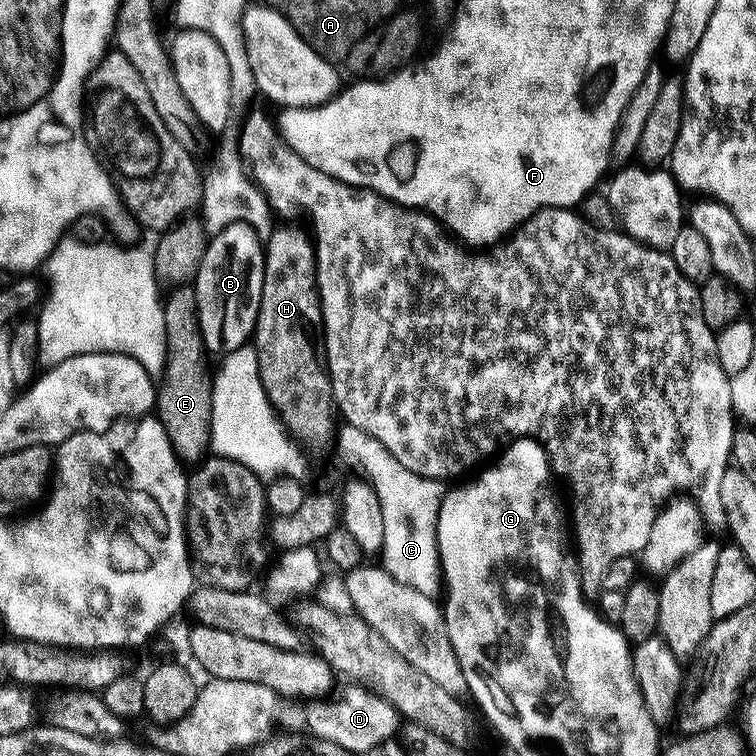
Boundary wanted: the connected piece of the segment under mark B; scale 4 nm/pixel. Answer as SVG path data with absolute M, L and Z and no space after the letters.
M243 222L226 224L209 239L194 281L200 337L209 353L219 354L238 350L253 339L262 302L266 253L265 245L256 237L251 225Z

